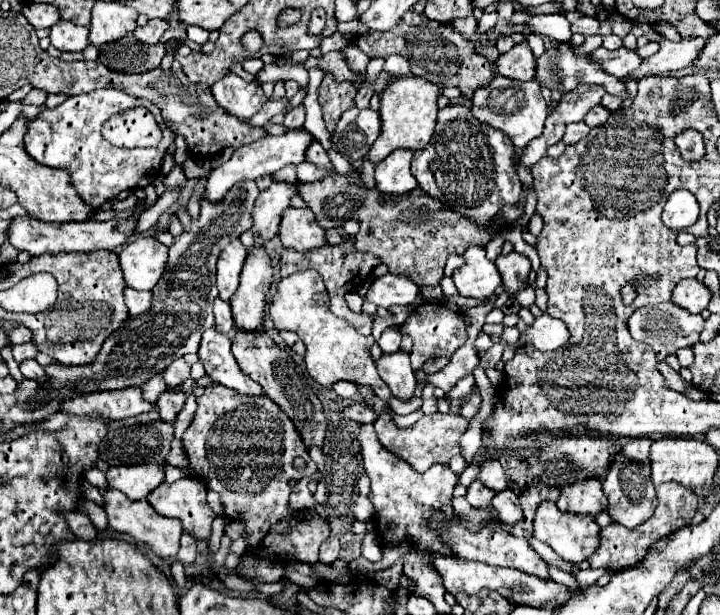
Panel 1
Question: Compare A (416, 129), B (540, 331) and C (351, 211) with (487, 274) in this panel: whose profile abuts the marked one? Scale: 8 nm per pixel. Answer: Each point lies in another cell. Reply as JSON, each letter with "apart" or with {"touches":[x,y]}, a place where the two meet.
{"A":"apart","B":"apart","C":{"touches":[472,245]}}

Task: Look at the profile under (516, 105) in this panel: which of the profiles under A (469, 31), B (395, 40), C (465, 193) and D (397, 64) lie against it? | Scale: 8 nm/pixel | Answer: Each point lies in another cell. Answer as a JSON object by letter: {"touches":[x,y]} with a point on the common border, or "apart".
{"A":"apart","B":{"touches":[483,86]},"C":{"touches":[493,127]},"D":"apart"}

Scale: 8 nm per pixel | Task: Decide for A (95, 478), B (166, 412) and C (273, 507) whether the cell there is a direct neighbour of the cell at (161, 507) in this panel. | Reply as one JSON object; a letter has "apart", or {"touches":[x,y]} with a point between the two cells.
{"A":"apart","B":"apart","C":{"touches":[198,480]}}

